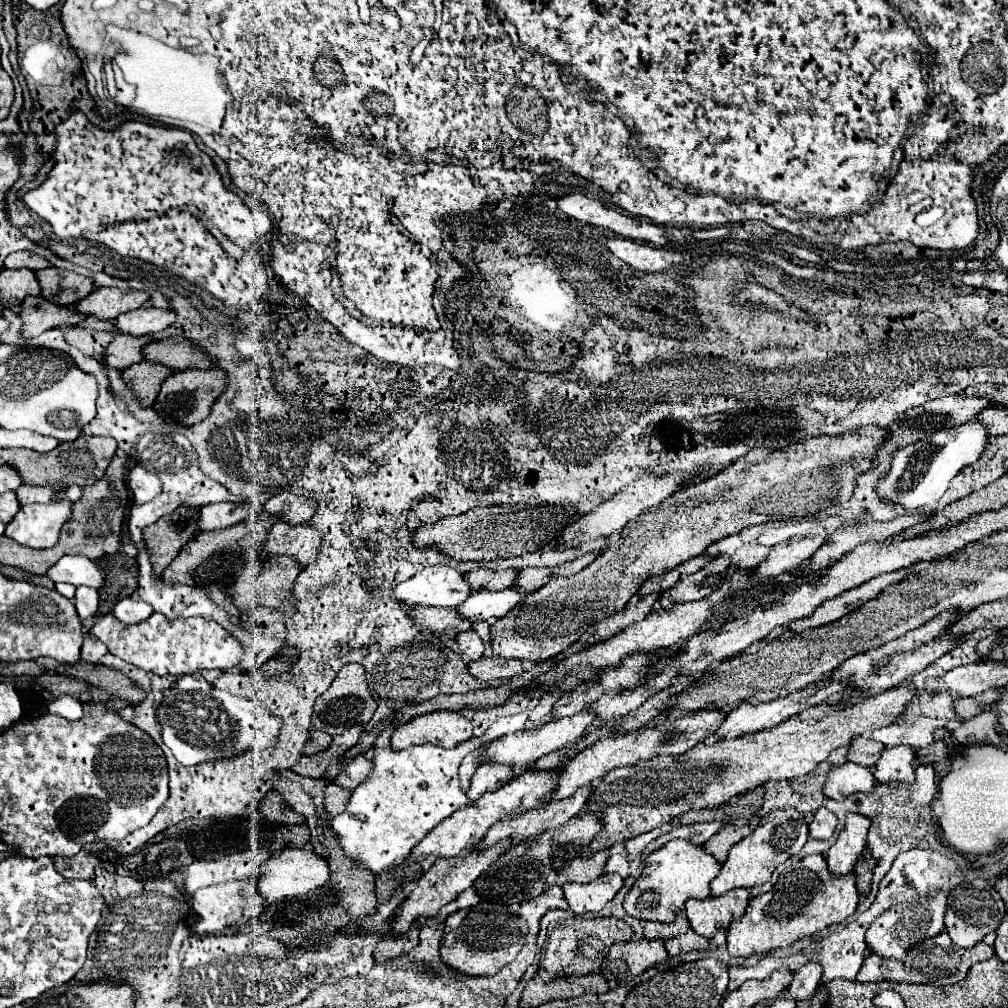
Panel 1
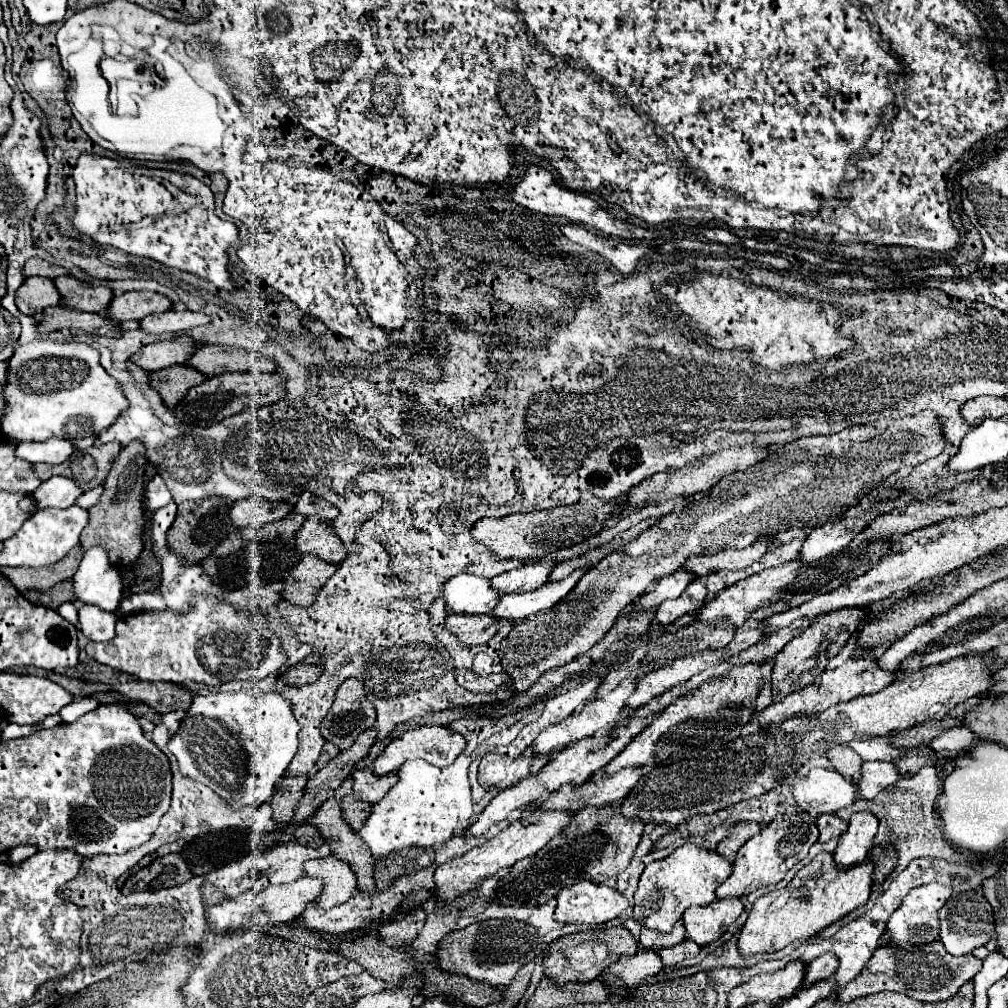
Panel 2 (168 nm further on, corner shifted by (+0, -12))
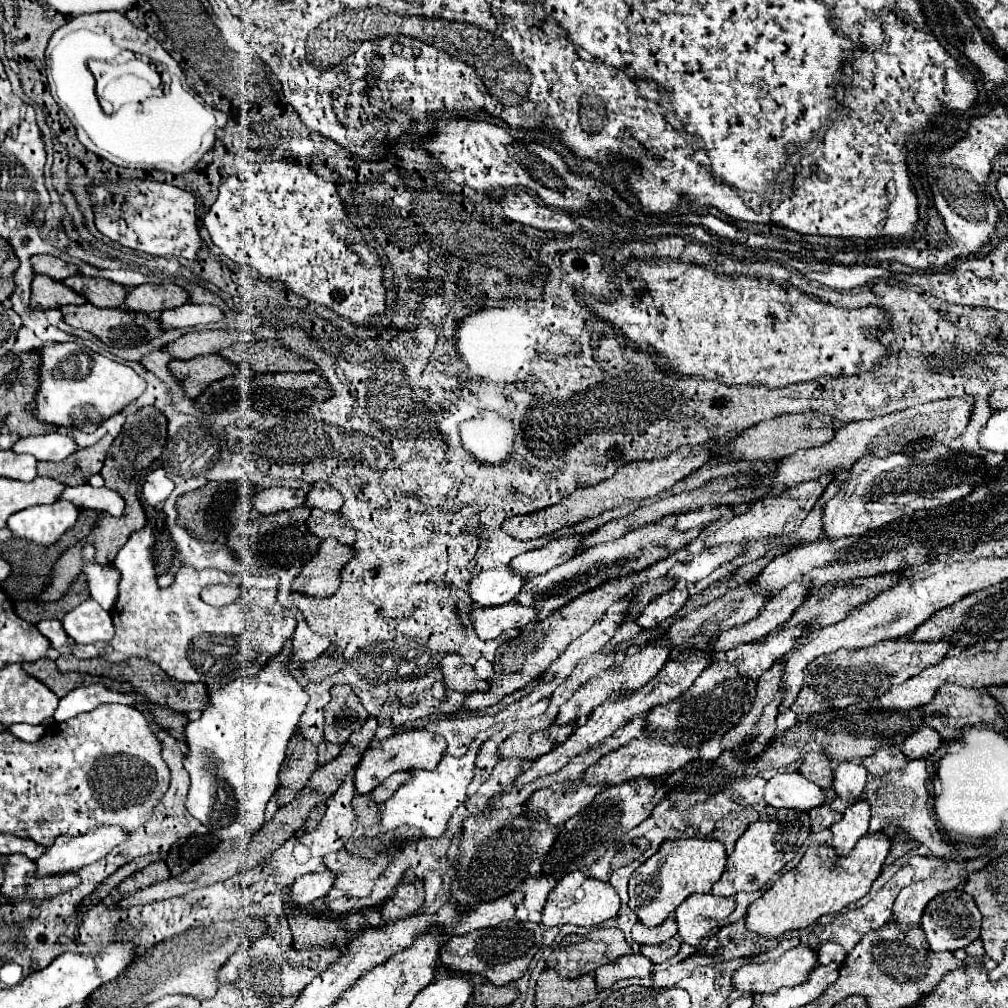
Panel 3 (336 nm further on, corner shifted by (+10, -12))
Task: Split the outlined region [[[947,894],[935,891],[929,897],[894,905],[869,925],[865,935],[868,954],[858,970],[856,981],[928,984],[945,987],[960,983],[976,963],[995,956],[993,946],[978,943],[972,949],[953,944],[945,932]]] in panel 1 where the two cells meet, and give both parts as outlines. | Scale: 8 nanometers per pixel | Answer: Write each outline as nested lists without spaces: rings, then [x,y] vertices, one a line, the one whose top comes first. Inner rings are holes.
[[[935,891],[929,897],[919,900],[908,900],[894,905],[869,925],[865,935],[868,952],[877,953],[883,959],[903,960],[913,946],[919,945],[928,938],[945,932],[945,910],[947,894]]]
[[[943,932],[935,937],[928,938],[919,945],[913,946],[906,958],[903,960],[883,959],[877,953],[868,952],[862,967],[858,970],[856,981],[861,983],[870,982],[898,982],[908,984],[928,984],[935,987],[945,987],[960,983],[976,963],[991,959],[995,956],[995,949],[993,946],[986,945],[986,943],[978,943],[972,949],[964,949],[953,944],[948,933]]]

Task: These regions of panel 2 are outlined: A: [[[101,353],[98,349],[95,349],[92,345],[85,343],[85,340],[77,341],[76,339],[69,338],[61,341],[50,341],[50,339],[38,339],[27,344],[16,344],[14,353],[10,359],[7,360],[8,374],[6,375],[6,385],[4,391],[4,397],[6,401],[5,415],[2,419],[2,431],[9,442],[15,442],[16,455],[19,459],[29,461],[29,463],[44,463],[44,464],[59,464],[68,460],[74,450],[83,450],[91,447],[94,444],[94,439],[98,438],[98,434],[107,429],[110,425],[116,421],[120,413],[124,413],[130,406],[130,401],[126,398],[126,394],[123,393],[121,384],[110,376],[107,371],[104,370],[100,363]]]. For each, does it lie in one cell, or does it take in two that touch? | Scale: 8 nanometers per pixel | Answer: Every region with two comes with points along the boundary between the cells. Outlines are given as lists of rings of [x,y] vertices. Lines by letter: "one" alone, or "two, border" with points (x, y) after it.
A: two, border (16, 443), (24, 440), (44, 441), (50, 436), (60, 436), (67, 438), (76, 448)

